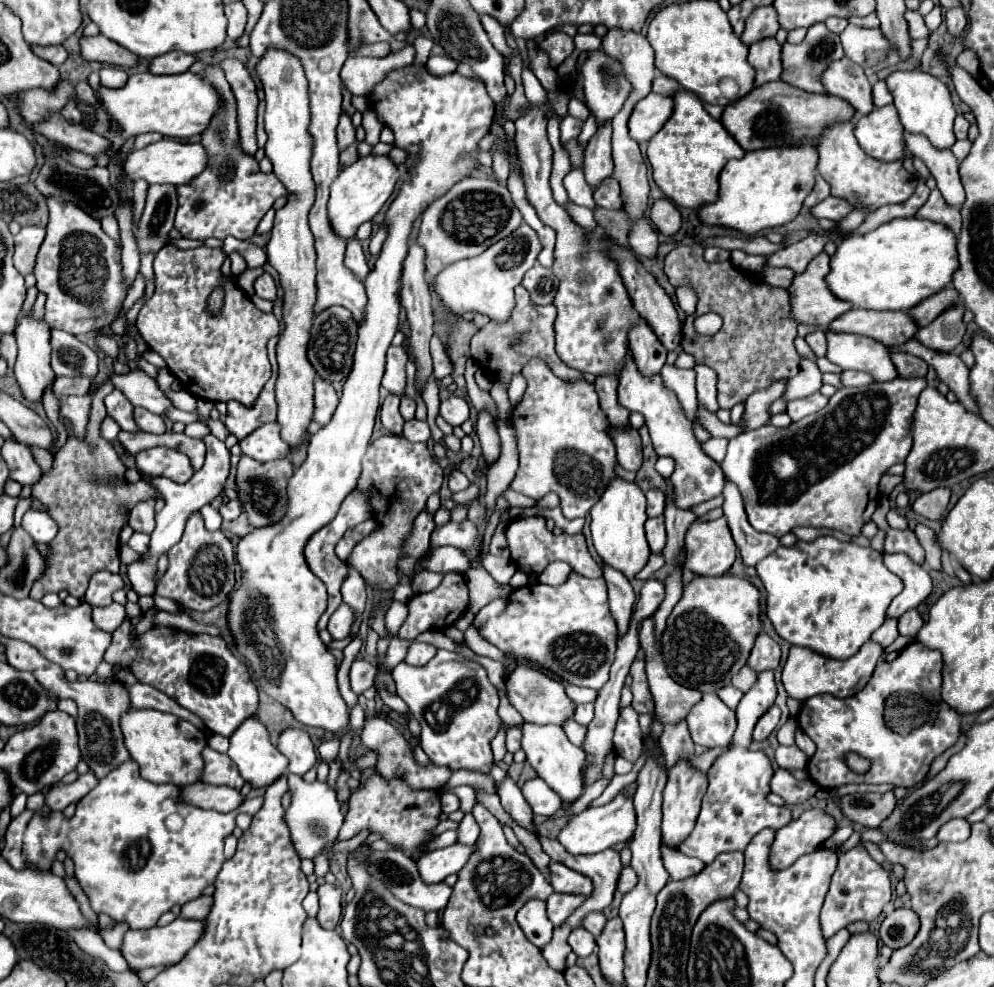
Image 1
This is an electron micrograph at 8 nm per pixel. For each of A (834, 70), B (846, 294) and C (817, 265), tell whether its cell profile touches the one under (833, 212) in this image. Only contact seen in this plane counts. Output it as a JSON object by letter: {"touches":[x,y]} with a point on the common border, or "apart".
{"A":"apart","B":"apart","C":"apart"}

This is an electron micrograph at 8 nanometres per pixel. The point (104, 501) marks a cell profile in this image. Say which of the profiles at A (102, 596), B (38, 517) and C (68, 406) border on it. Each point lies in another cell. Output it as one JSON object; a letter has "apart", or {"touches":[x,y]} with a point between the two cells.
{"A":{"touches":[95,573]},"B":{"touches":[54,519]},"C":{"touches":[86,422]}}

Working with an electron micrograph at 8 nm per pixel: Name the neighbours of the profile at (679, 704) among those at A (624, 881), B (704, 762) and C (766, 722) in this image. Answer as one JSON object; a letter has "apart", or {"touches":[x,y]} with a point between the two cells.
{"A":"apart","B":"apart","C":"apart"}

